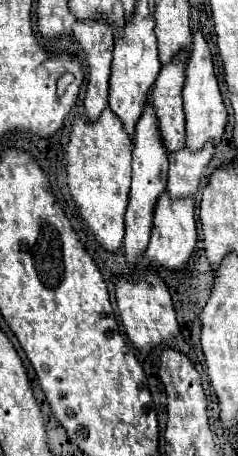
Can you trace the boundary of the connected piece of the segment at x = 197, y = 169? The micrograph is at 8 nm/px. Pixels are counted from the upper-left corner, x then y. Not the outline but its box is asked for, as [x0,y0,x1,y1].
[167,146,215,200]

